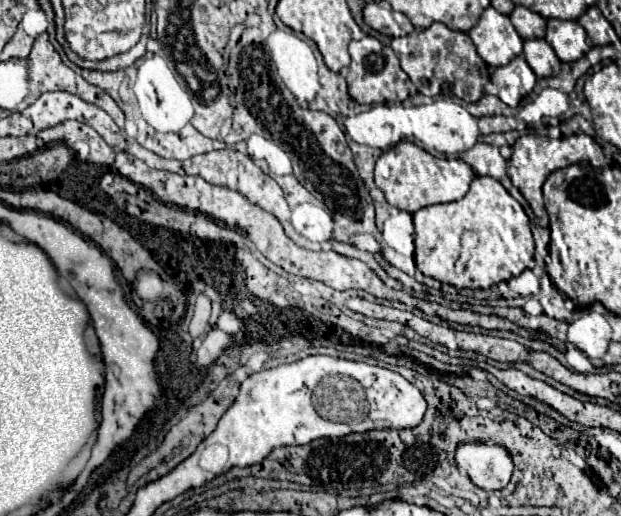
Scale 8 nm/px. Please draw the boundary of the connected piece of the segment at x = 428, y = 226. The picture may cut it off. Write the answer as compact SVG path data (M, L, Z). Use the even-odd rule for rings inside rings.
M476 176L462 200L420 208L412 214L412 218L416 228L416 268L424 276L436 278L442 284L450 284L456 288L490 288L502 280L510 280L522 274L526 268L534 268L534 238L530 232L530 220L524 208L506 192L506 188L490 176Z

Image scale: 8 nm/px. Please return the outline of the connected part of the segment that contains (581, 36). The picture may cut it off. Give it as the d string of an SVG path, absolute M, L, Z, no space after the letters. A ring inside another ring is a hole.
M548 20L544 38L562 62L576 62L592 48L584 28L574 20Z

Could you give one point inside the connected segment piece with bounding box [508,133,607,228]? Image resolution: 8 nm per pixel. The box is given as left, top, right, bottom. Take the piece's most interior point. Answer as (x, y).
(534, 157)

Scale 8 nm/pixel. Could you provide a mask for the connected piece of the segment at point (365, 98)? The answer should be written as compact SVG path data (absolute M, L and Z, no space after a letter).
M364 36L362 40L350 42L350 72L346 76L348 94L358 104L378 104L378 102L404 102L410 94L412 82L400 68L400 62L390 46L384 46L374 36Z

